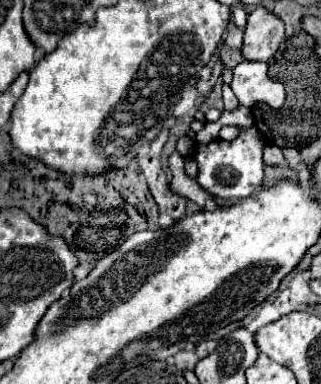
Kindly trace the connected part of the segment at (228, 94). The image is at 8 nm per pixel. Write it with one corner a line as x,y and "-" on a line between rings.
224,84
224,86
222,86
222,94
224,94
224,110
228,110
228,112
232,112
232,110
236,110
236,108
240,106
230,86
226,86
226,84

